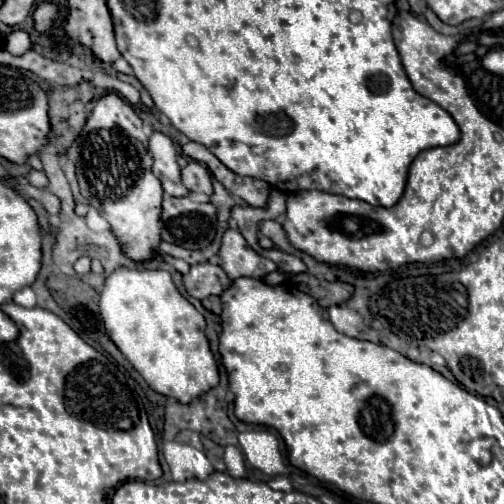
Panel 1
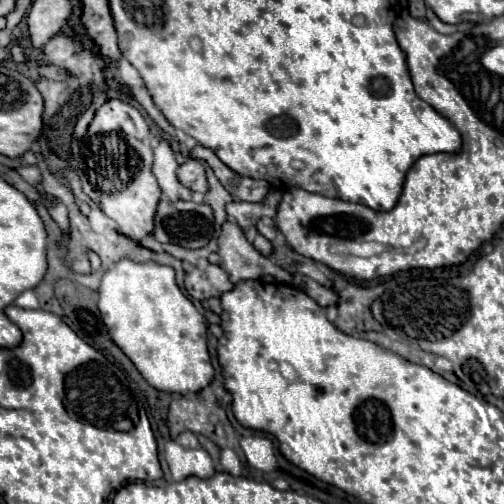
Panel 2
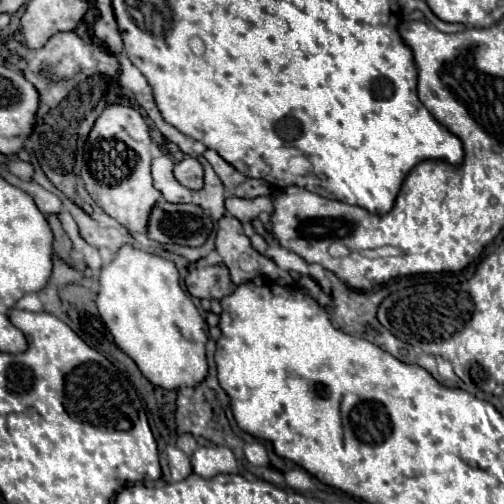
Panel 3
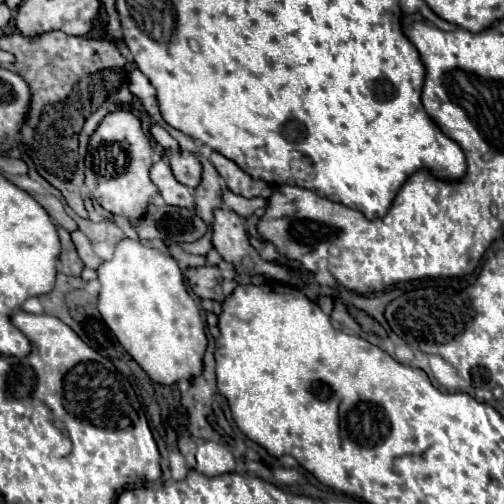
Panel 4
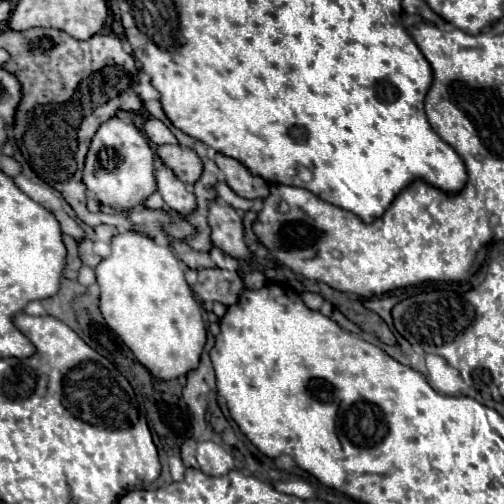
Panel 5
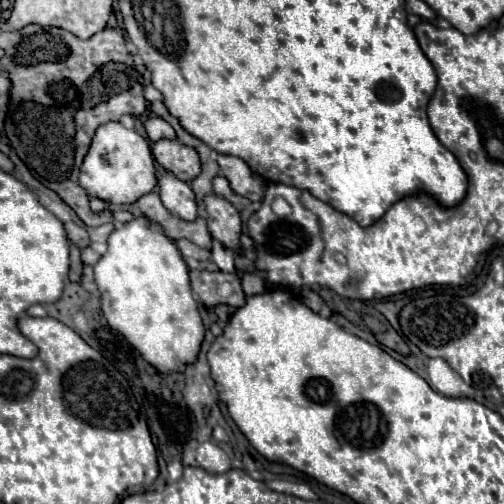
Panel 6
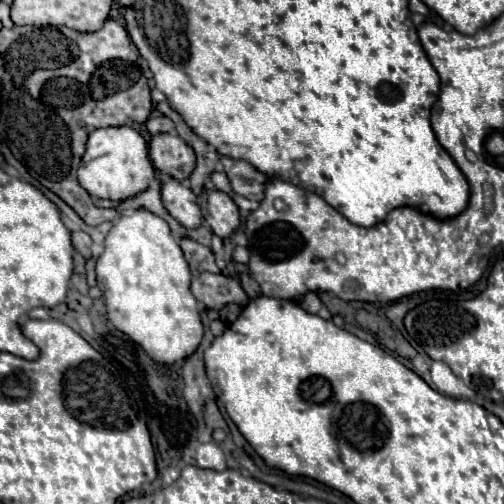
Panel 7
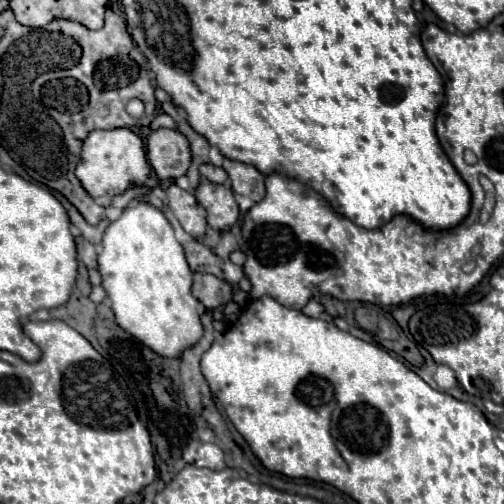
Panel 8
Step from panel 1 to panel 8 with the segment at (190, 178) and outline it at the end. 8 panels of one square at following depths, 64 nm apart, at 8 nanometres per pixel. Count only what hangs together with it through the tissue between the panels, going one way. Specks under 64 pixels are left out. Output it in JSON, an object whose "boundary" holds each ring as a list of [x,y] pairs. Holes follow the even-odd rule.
{"boundary":[[[152,130],[146,136],[146,158],[158,180],[184,176],[190,166],[188,140],[178,130]]]}

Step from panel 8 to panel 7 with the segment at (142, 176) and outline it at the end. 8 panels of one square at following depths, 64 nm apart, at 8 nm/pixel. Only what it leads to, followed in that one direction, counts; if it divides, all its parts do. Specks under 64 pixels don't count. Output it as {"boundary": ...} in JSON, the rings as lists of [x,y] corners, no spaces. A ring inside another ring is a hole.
{"boundary":[[[130,126],[94,130],[86,142],[86,152],[78,168],[78,180],[92,198],[128,200],[146,190],[154,180],[154,166],[148,158],[148,146],[144,138]]]}

